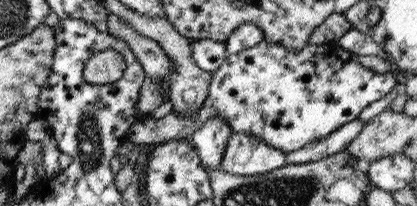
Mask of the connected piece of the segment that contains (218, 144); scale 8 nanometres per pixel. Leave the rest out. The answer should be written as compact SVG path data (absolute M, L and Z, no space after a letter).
M210 117L200 129L195 130L189 137L194 145L200 164L206 169L218 169L228 137L232 131L222 118Z

